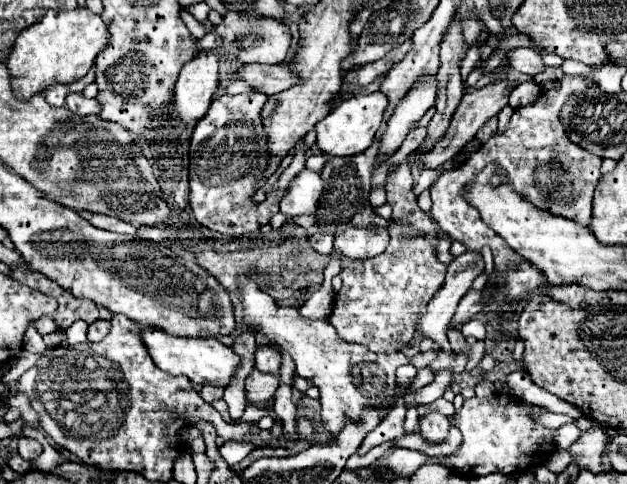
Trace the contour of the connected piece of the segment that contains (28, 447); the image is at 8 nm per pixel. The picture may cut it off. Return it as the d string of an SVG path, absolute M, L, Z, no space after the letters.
M20 437L20 439L18 439L18 453L20 453L26 461L34 461L34 459L42 453L42 445L40 445L36 439Z

